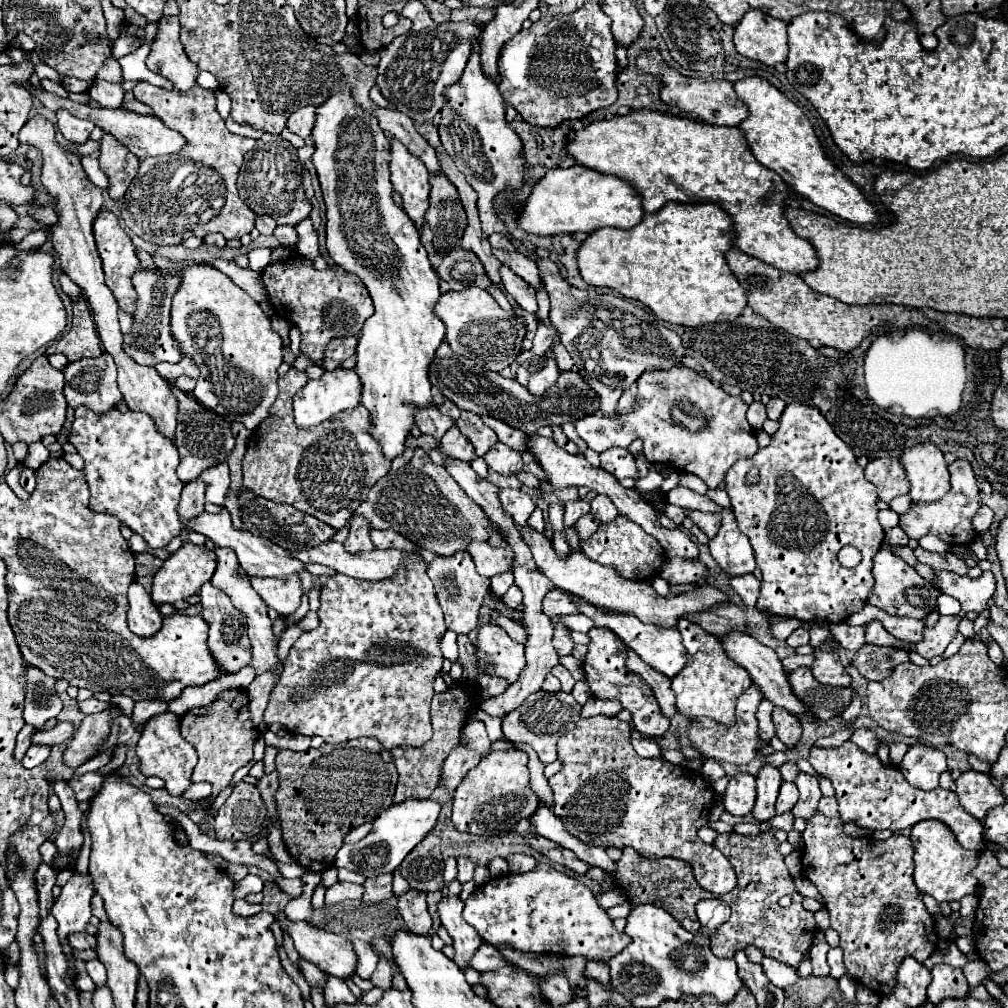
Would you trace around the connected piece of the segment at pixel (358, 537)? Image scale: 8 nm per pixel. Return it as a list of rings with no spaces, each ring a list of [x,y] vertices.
[[[355,517],[351,521],[351,529],[349,529],[349,537],[347,541],[343,543],[343,547],[349,551],[349,553],[359,553],[359,551],[371,551],[373,549],[373,543],[369,539],[369,523],[361,517]]]

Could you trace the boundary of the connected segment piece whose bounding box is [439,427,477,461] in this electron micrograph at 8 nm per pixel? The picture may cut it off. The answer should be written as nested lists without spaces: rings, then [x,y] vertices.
[[[451,427],[447,435],[443,435],[443,439],[439,441],[439,445],[441,443],[443,443],[443,449],[447,453],[451,453],[453,457],[459,457],[463,461],[477,459],[477,453],[475,453],[475,447],[471,445],[471,441],[465,435],[461,435],[455,427]]]

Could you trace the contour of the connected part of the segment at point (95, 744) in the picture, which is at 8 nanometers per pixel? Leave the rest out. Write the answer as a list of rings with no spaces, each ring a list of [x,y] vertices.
[[[113,707],[113,709],[103,711],[103,713],[87,715],[81,721],[75,737],[67,743],[67,749],[65,749],[65,755],[63,755],[65,763],[71,765],[71,767],[79,767],[83,761],[87,761],[95,753],[99,753],[101,743],[109,735],[109,719],[119,715],[119,713],[121,713],[121,709]]]

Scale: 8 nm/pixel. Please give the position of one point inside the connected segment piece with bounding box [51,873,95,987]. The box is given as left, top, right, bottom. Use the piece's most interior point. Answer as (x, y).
(72, 909)

